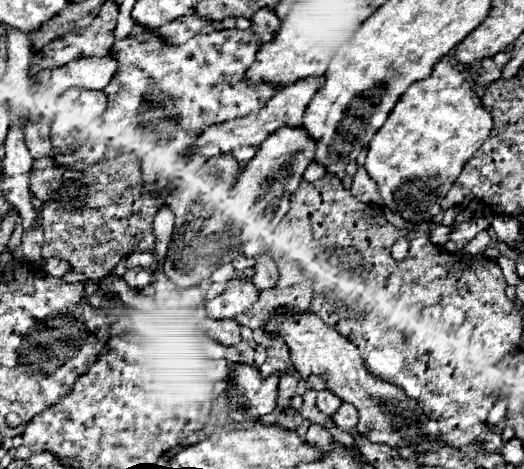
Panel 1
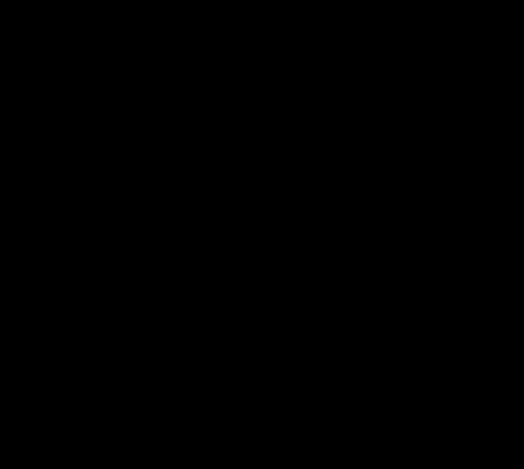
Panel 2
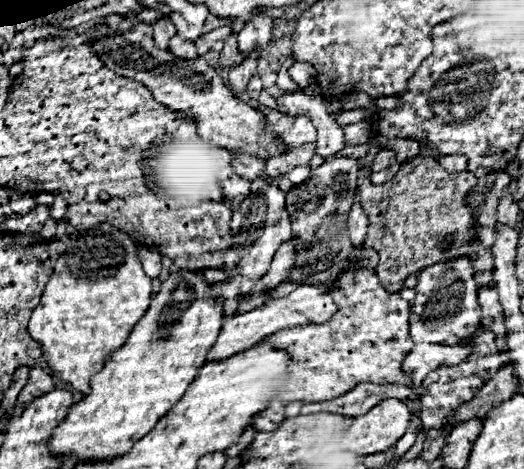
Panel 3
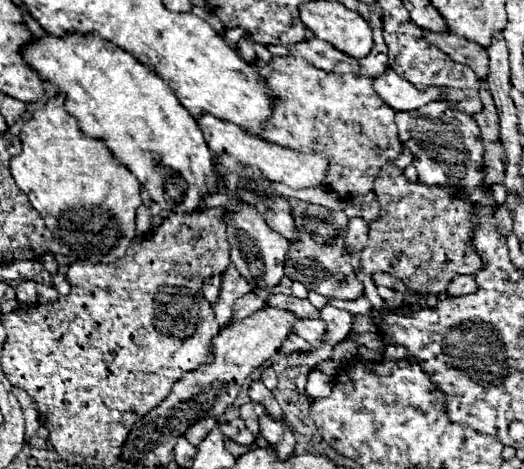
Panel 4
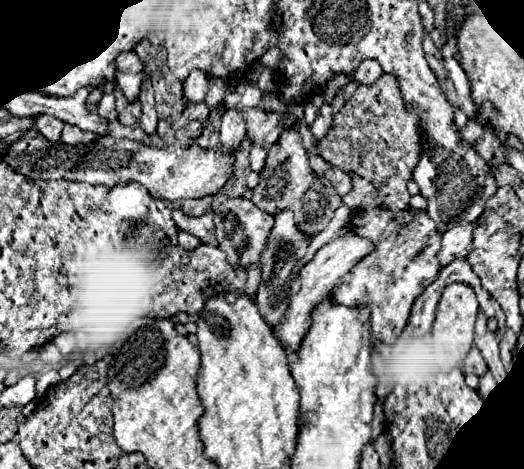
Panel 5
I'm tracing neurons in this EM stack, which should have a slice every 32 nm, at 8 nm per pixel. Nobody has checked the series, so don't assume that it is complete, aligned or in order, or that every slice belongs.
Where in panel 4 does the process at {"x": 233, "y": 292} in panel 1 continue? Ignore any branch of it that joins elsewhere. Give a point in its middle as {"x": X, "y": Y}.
{"x": 313, "y": 331}

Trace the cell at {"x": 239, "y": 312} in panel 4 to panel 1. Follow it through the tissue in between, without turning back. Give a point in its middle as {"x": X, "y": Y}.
{"x": 266, "y": 274}

